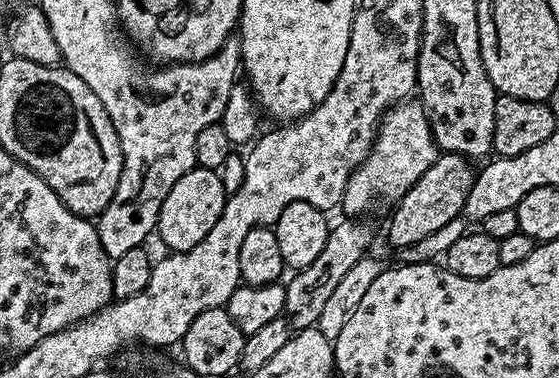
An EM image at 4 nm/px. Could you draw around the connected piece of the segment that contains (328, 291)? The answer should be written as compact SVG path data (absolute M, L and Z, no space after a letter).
M352 217L345 218L346 221L334 225L329 233L328 239L324 243L324 248L316 257L315 262L310 263L308 267L297 270L291 277L290 281L287 280L285 291L285 307L283 309L283 316L289 322L291 330L298 332L304 329L310 329L317 326L318 322L330 299L333 297L336 289L340 283L345 279L346 275L357 265L358 261L363 257L371 239L372 231L368 224L362 222L362 219L355 219Z

